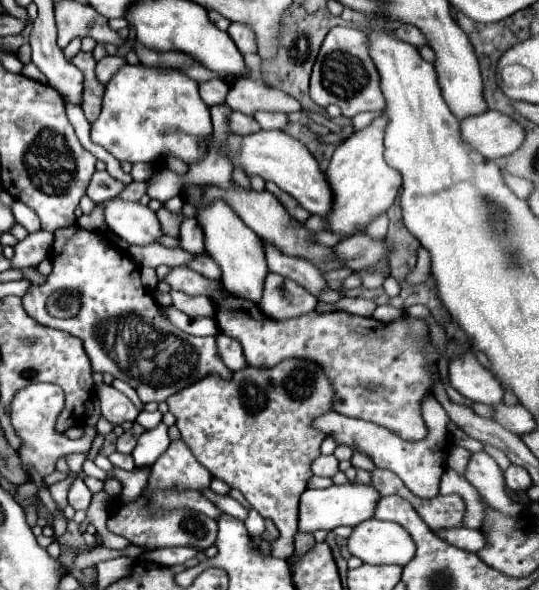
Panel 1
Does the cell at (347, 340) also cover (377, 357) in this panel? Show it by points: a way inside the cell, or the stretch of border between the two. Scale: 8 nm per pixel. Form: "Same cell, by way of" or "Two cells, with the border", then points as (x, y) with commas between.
Same cell, by way of (366, 339)

